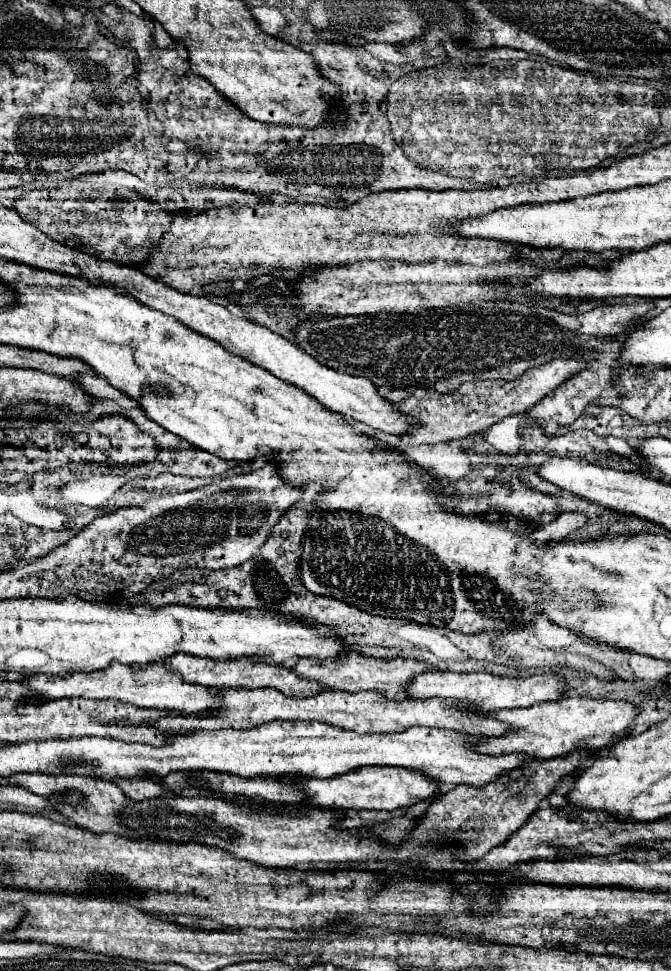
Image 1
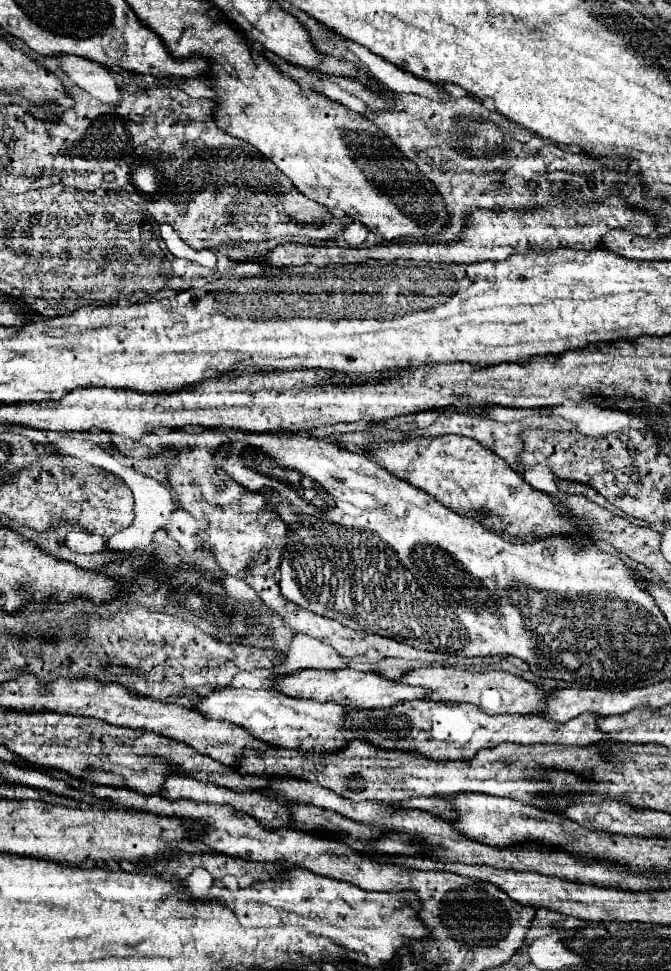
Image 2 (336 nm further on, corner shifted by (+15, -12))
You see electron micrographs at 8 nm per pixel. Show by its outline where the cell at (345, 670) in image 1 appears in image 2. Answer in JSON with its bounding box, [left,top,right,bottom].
[395,668,545,714]

